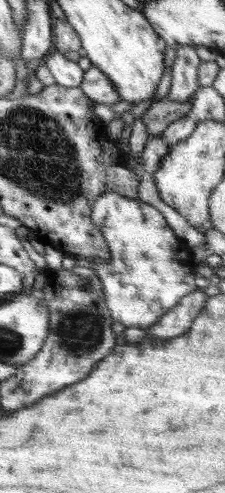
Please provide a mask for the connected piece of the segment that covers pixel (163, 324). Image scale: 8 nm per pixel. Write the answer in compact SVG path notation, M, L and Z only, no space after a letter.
M202 289L185 295L176 307L159 319L158 323L146 329L148 335L169 340L189 332L194 318L198 317L208 298Z

